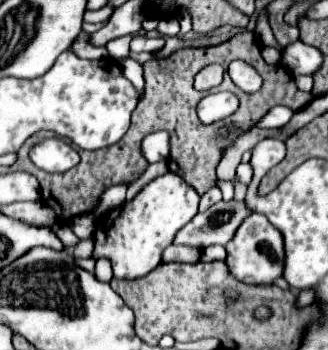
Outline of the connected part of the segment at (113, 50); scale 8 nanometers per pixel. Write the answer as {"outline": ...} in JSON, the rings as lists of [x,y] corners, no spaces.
{"outline":[[[142,29],[140,32],[136,34],[131,34],[128,36],[120,37],[114,40],[111,40],[106,44],[107,50],[109,50],[109,56],[114,58],[115,60],[119,60],[124,57],[129,56],[129,43],[131,39],[136,35],[145,36],[147,32]]]}

